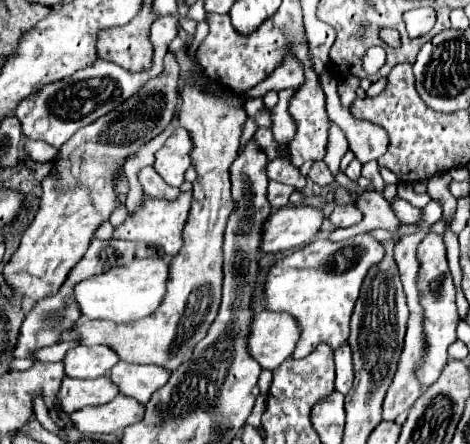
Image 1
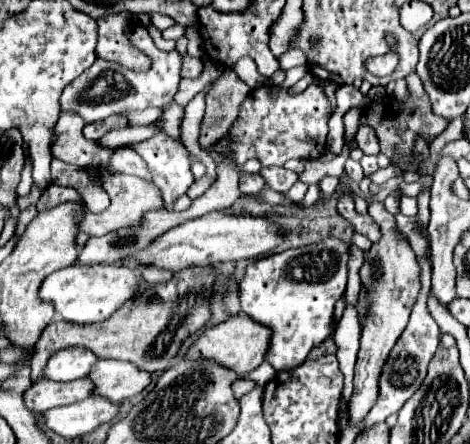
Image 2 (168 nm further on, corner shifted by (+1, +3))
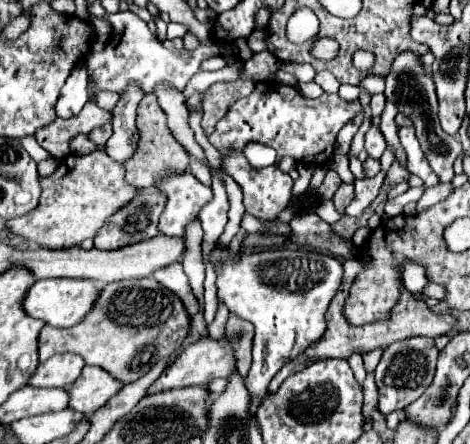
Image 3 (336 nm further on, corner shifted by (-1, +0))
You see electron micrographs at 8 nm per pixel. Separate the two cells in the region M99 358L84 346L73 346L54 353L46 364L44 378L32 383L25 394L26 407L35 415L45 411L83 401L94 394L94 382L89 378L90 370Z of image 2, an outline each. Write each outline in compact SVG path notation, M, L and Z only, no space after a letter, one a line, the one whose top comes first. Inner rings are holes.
M73 346L54 353L46 364L44 378L72 381L87 377L99 358L84 346Z
M89 376L72 381L43 378L32 383L28 388L25 403L35 415L42 414L54 407L70 405L90 398L94 394L94 388L94 382Z

